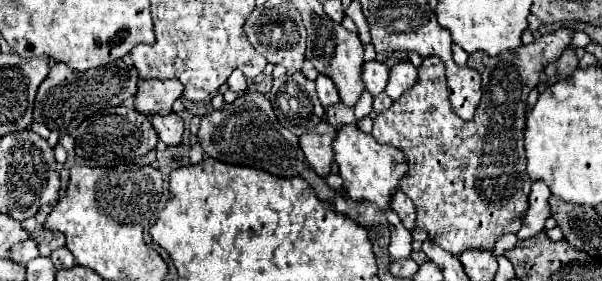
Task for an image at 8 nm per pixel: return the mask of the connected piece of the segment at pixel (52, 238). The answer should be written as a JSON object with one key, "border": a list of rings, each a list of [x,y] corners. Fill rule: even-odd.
{"border":[[[34,218],[24,220],[22,228],[26,232],[30,232],[30,238],[38,242],[38,250],[42,256],[50,256],[50,252],[58,250],[64,246],[64,236],[60,236],[60,232],[48,232],[46,228],[42,228]]]}

